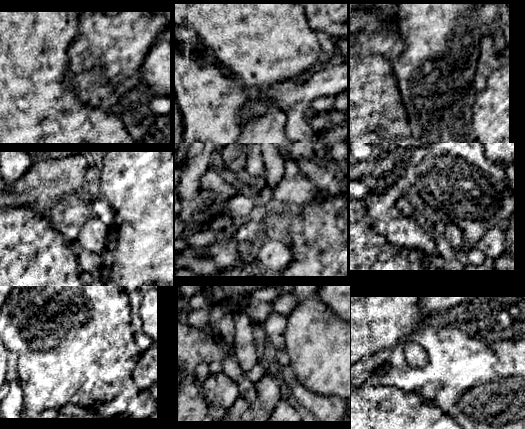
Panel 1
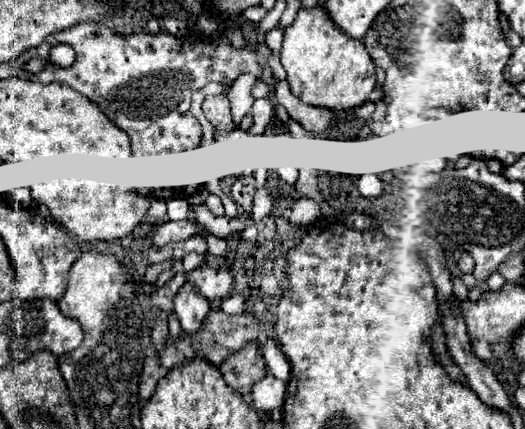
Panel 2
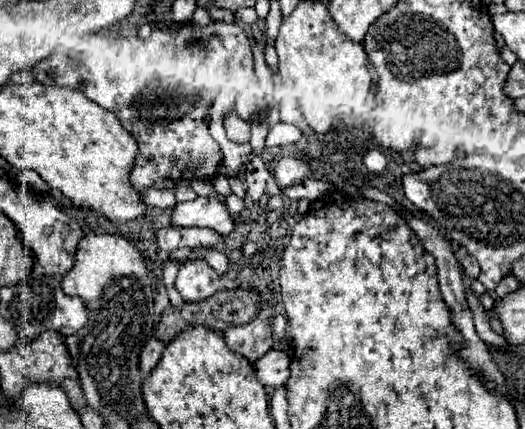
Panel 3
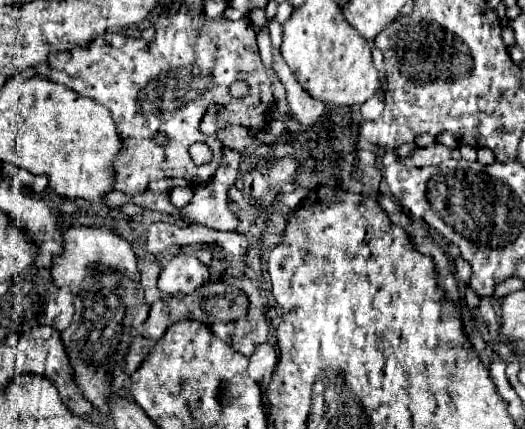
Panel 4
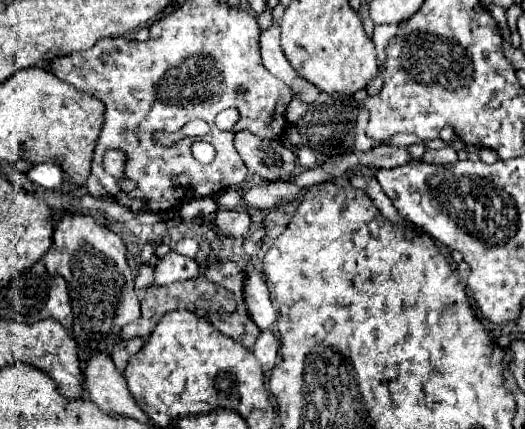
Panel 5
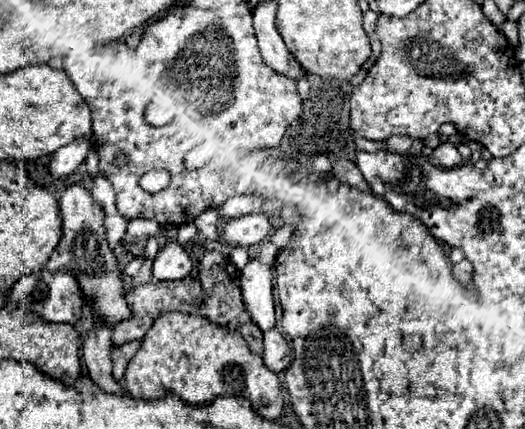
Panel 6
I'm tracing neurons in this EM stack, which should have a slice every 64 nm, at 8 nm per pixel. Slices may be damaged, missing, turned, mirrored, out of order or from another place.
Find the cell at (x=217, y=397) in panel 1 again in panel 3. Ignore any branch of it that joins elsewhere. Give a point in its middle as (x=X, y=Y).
(x=238, y=131)

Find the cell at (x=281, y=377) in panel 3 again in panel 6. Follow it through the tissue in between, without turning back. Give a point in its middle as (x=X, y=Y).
(x=278, y=353)

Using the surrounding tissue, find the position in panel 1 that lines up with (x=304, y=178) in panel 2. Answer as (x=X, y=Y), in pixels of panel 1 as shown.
(x=300, y=147)

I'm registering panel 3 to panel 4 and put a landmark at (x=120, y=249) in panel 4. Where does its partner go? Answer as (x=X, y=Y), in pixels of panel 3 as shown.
(x=128, y=251)

